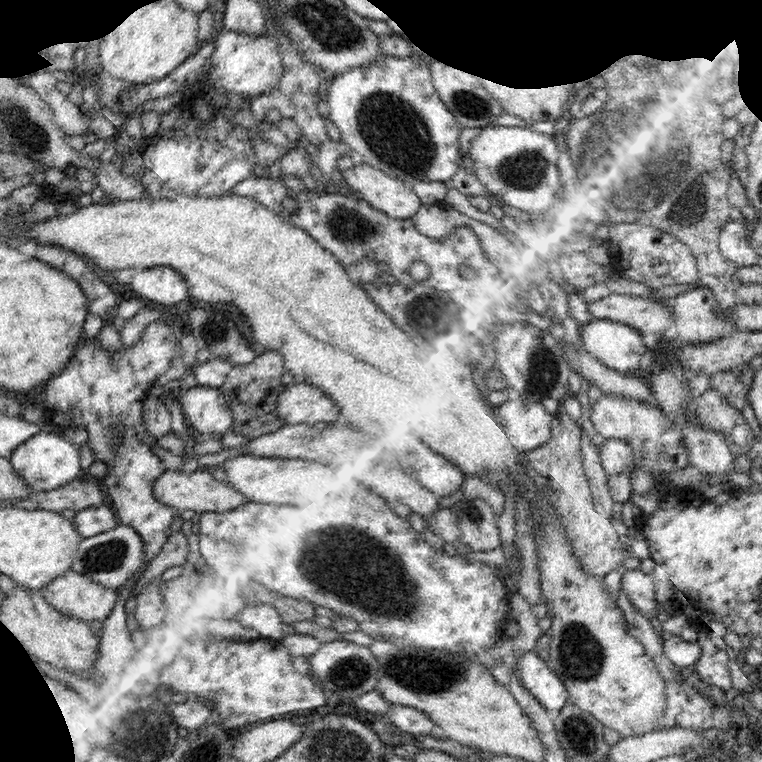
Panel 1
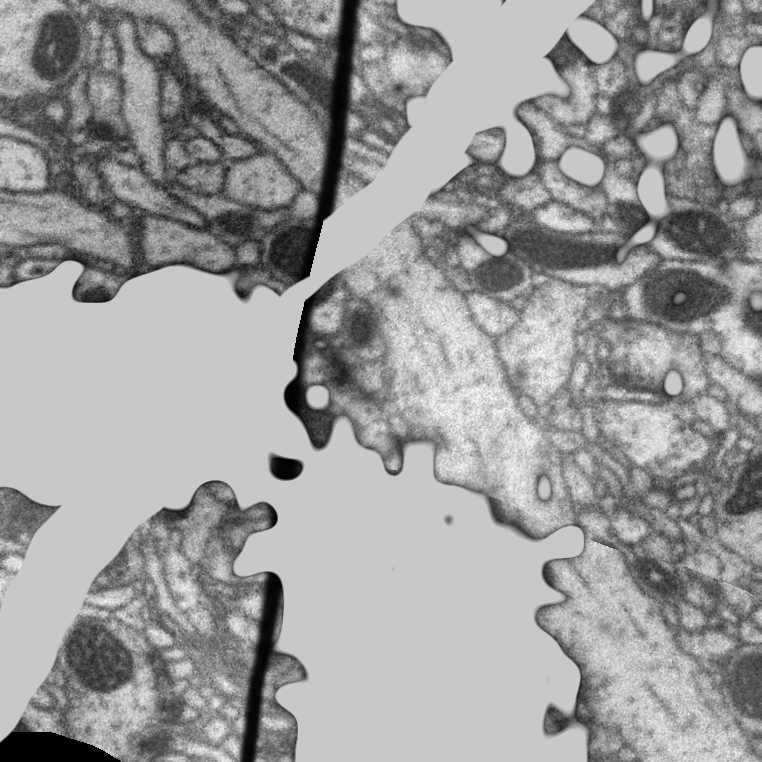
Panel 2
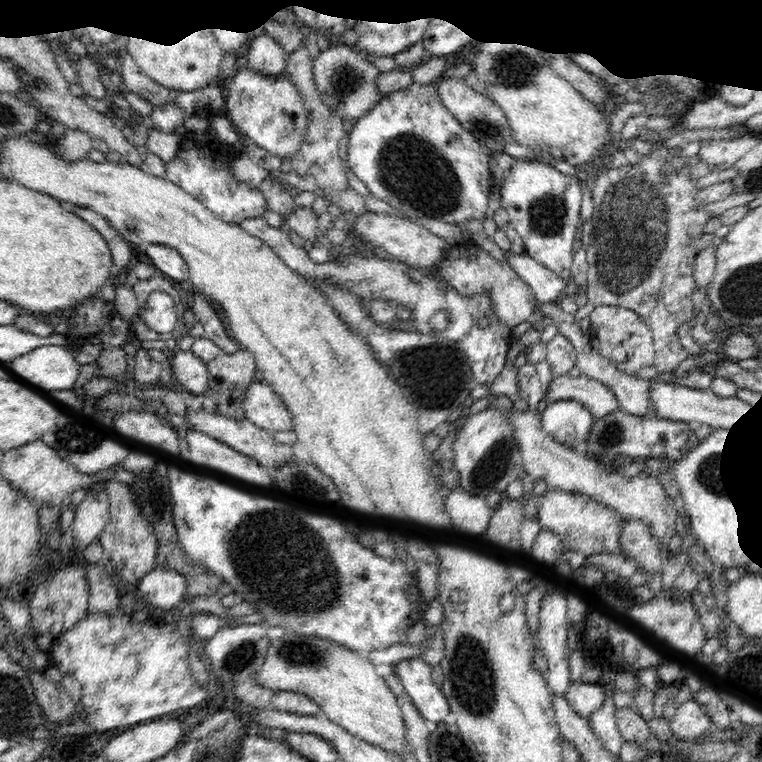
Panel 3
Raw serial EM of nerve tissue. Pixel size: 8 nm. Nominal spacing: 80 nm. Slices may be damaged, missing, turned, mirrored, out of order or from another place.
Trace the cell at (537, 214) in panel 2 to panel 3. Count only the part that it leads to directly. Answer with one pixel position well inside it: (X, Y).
(567, 421)

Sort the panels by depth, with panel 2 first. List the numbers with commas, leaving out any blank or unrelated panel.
2, 3, 1

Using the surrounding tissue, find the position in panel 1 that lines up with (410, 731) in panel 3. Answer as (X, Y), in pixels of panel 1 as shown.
(528, 725)

